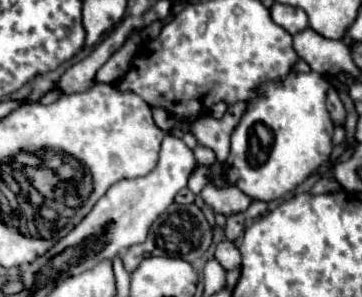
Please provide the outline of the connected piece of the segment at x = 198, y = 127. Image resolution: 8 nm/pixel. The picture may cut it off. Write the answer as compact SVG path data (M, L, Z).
M237 102L233 106L227 108L225 116L221 120L215 120L213 116L203 116L197 118L191 126L191 132L197 140L199 146L207 146L215 152L219 162L225 162L227 154L229 154L229 138L231 132L235 130L237 122L241 120L241 116L245 114L245 110L249 108L247 102Z

